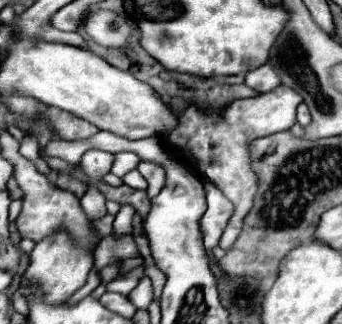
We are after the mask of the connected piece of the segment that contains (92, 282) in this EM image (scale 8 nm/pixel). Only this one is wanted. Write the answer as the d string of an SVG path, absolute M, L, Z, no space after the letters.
M95 268L90 271L86 284L78 291L76 291L69 299L68 302L70 302L70 304L78 303L82 298L89 295L94 289L96 289L100 285L101 280L100 278L98 278L98 275L96 273L98 273L98 271Z

